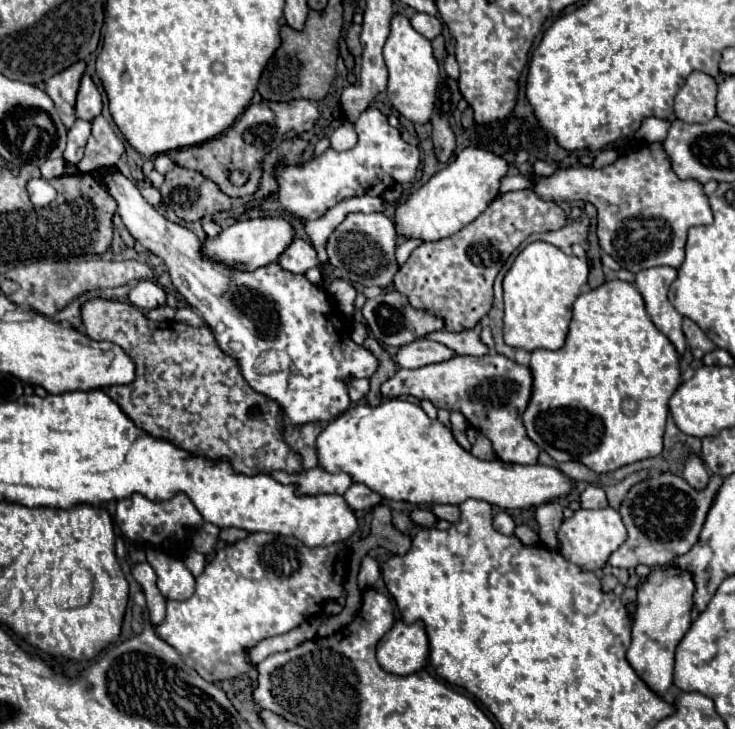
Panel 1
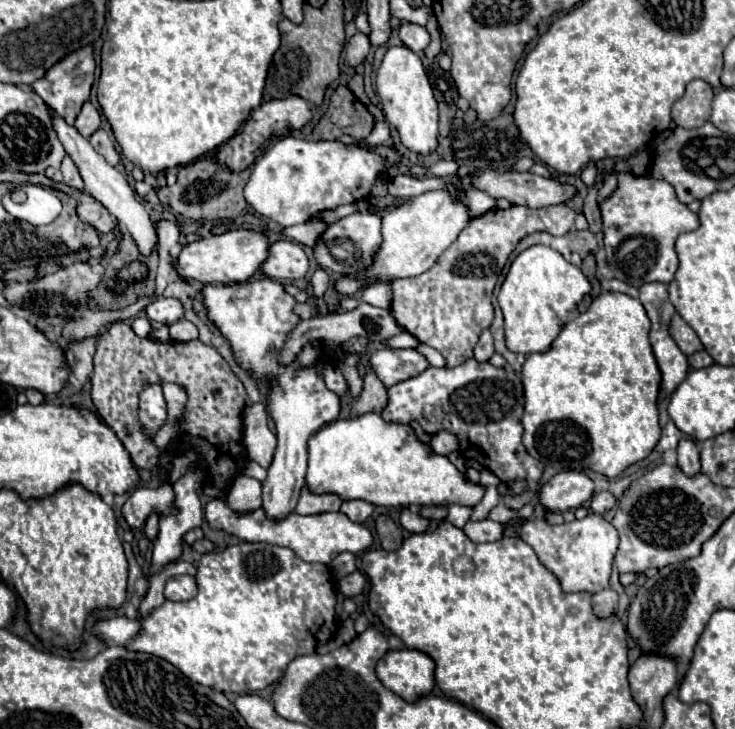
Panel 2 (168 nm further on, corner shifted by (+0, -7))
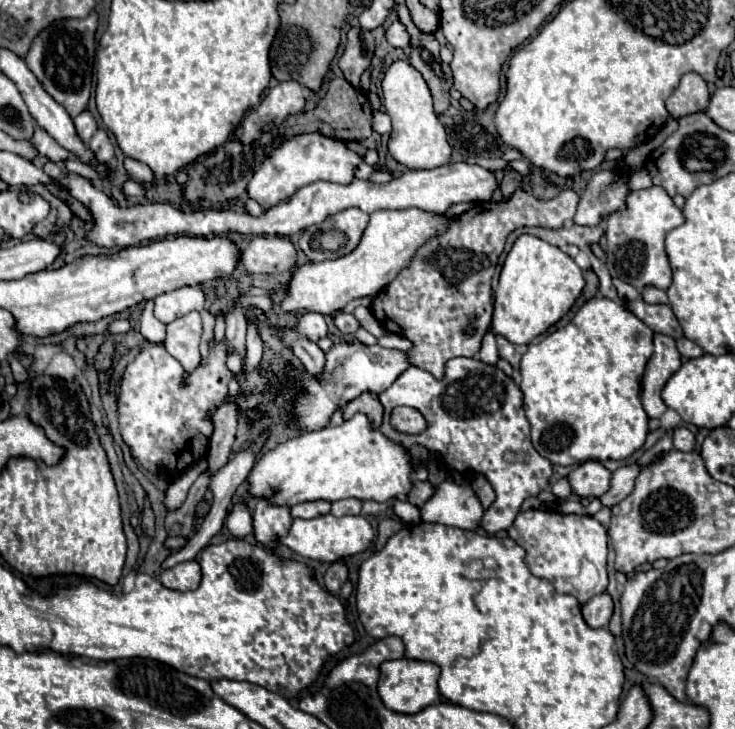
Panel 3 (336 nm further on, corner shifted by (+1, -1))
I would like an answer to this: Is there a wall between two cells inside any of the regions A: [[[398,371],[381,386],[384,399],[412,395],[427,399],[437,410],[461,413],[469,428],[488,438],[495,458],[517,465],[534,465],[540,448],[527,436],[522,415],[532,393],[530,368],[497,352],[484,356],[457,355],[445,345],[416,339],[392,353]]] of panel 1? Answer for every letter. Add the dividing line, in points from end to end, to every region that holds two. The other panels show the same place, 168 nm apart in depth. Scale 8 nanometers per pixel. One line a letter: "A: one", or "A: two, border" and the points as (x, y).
A: two, border (456, 355), (440, 362), (425, 364), (416, 368), (398, 368)

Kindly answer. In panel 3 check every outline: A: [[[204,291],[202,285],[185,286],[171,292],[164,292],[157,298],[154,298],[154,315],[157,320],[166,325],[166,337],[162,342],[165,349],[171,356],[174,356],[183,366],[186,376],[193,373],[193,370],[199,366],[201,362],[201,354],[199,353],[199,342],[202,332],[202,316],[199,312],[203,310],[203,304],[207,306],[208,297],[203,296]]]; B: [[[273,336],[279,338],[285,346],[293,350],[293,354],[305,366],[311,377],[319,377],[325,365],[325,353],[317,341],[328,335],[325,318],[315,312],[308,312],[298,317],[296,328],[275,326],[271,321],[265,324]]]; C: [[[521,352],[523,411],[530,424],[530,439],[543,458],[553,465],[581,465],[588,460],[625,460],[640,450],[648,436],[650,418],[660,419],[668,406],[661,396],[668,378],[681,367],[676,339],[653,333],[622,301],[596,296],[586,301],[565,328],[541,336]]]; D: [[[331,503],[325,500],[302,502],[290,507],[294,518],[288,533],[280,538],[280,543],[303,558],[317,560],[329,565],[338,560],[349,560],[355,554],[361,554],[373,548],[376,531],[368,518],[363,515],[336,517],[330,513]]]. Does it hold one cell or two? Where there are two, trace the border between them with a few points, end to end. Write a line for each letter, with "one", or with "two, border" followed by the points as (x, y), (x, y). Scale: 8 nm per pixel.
A: two, border (198, 312), (191, 310), (166, 325)
B: two, border (296, 327), (300, 333), (316, 343)
C: two, border (654, 333), (652, 338), (653, 351), (646, 360), (640, 389), (640, 404), (649, 418)
D: two, border (329, 513), (327, 512), (312, 518), (297, 517), (294, 519)

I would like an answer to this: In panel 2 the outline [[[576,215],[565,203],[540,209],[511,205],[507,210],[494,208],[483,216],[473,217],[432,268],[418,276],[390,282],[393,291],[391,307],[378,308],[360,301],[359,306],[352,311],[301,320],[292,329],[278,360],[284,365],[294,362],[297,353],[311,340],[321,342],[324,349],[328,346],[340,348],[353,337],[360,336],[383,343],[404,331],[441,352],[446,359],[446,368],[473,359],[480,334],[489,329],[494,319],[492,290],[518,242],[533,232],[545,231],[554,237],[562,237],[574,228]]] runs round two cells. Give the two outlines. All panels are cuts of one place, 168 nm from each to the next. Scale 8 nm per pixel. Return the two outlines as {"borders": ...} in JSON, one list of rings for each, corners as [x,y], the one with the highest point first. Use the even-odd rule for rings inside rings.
{"borders":[[[[566,203],[547,208],[533,209],[521,205],[511,205],[507,210],[494,208],[483,216],[473,217],[466,228],[460,232],[458,239],[447,250],[444,250],[432,268],[418,276],[393,280],[392,305],[393,316],[397,324],[423,344],[432,346],[442,353],[446,359],[446,368],[453,368],[466,360],[473,359],[474,347],[478,343],[482,331],[489,329],[492,324],[495,309],[492,305],[492,294],[498,277],[502,274],[508,257],[518,246],[518,242],[533,234],[533,232],[547,232],[552,236],[562,237],[573,229],[576,219],[575,211]]],[[[360,301],[359,306],[352,311],[340,311],[340,313],[333,312],[326,316],[317,316],[309,318],[309,320],[301,320],[301,322],[292,329],[290,336],[284,346],[280,357],[280,364],[290,364],[294,362],[297,353],[302,350],[304,344],[308,341],[317,340],[321,342],[322,348],[328,346],[336,346],[340,348],[344,342],[349,341],[353,337],[365,337],[372,342],[381,342],[404,332],[404,328],[397,324],[396,318],[393,316],[391,307],[378,308],[366,302]]]]}

